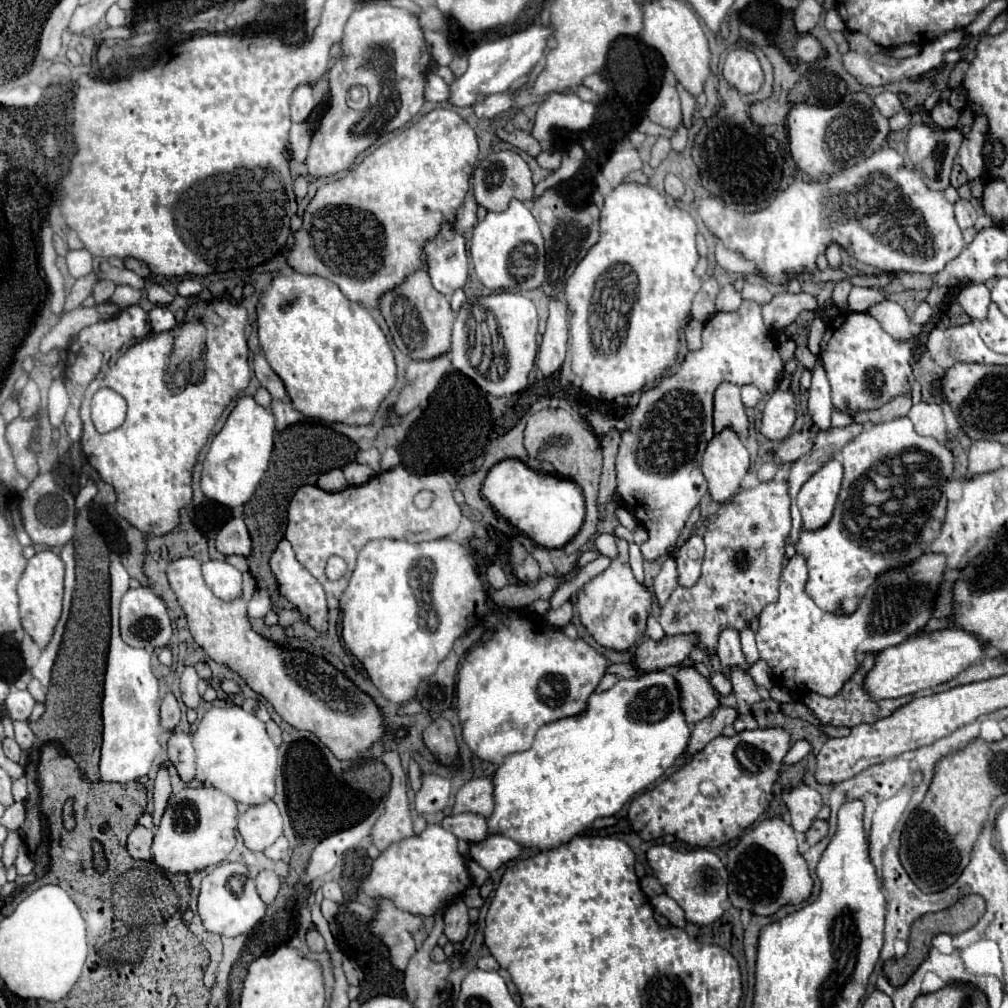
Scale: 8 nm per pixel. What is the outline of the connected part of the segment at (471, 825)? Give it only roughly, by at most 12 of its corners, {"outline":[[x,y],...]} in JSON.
{"outline":[[451,814],[441,826],[459,840],[479,842],[487,820],[475,814]]}

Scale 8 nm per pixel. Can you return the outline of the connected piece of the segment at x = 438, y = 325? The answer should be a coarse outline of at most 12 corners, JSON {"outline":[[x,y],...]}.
{"outline":[[425,270],[379,300],[413,360],[451,350],[455,312]]}

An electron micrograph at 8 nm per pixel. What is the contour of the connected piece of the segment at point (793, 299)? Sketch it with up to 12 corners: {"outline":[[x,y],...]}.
{"outline":[[808,293],[775,294],[761,306],[769,330],[787,328],[801,310],[817,310]]}

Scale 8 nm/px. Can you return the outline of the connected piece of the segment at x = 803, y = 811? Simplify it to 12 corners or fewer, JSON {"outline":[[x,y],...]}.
{"outline":[[807,784],[785,790],[795,832],[805,832],[823,806]]}

